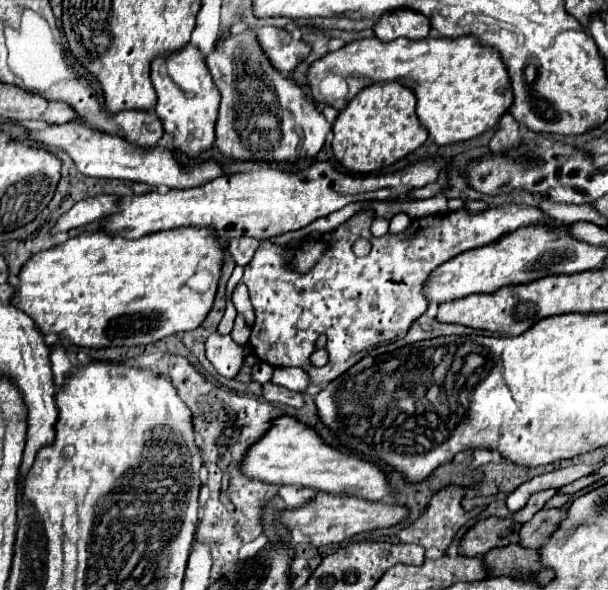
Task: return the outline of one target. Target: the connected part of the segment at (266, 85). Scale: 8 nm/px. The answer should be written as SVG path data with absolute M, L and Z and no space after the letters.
M242 30L238 34L226 34L208 54L208 68L222 94L220 112L216 120L216 146L228 160L286 160L296 162L300 158L312 158L320 152L332 126L322 116L320 108L308 98L308 94L292 78L284 78L268 58L258 42L254 30Z

